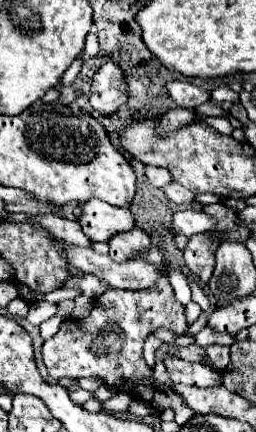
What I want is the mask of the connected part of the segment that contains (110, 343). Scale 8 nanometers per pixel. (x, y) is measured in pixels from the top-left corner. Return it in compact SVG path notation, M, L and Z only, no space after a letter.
M162 276L158 284L150 290L132 292L108 288L108 292L96 298L88 318L62 322L60 332L44 342L42 358L48 374L54 380L80 380L86 376L94 376L116 392L136 396L134 386L148 386L150 390L154 384L154 374L142 356L142 346L144 340L158 330L170 330L178 336L188 332L184 306L176 302L168 276Z

